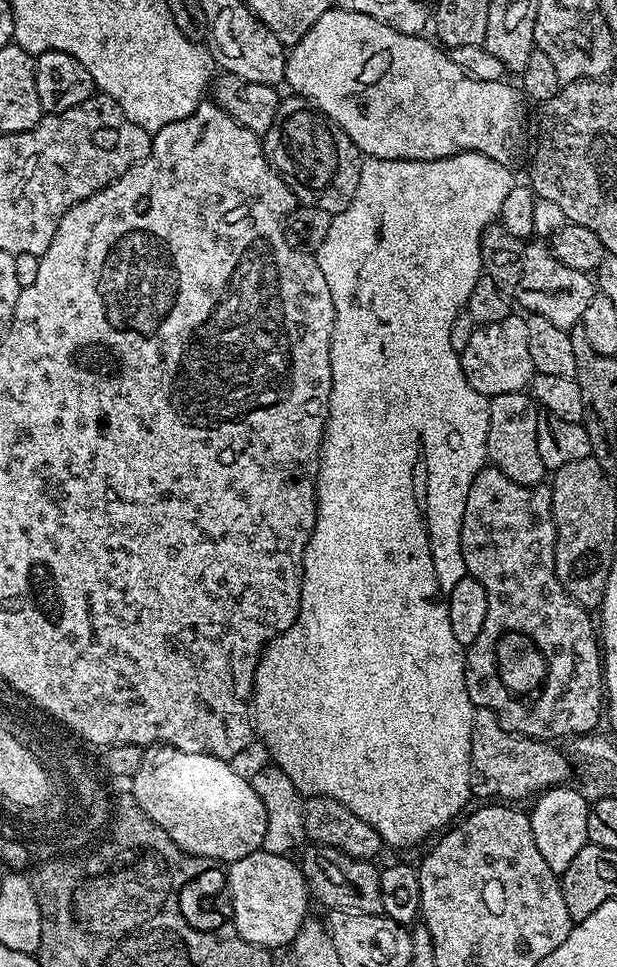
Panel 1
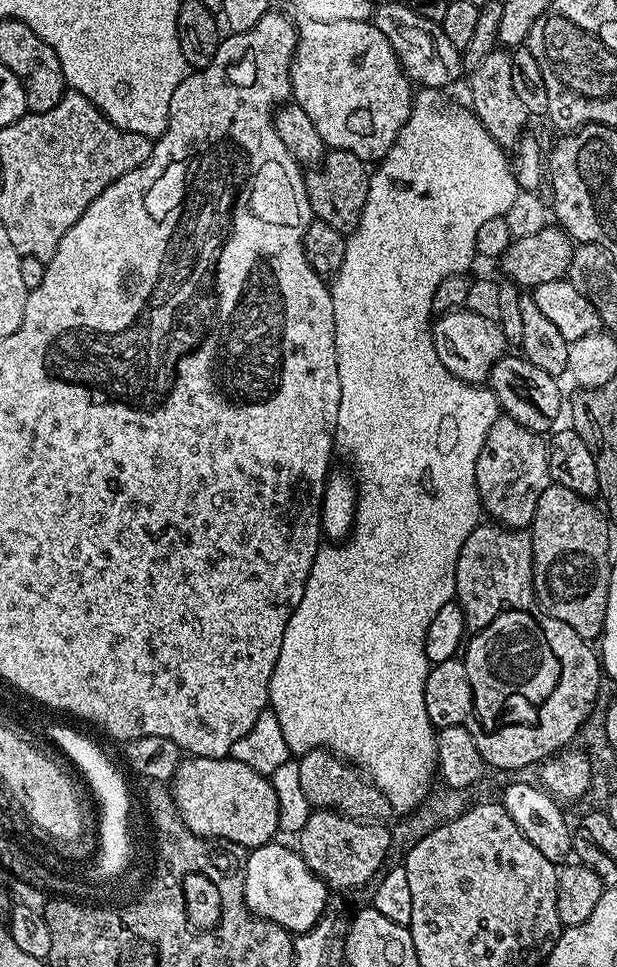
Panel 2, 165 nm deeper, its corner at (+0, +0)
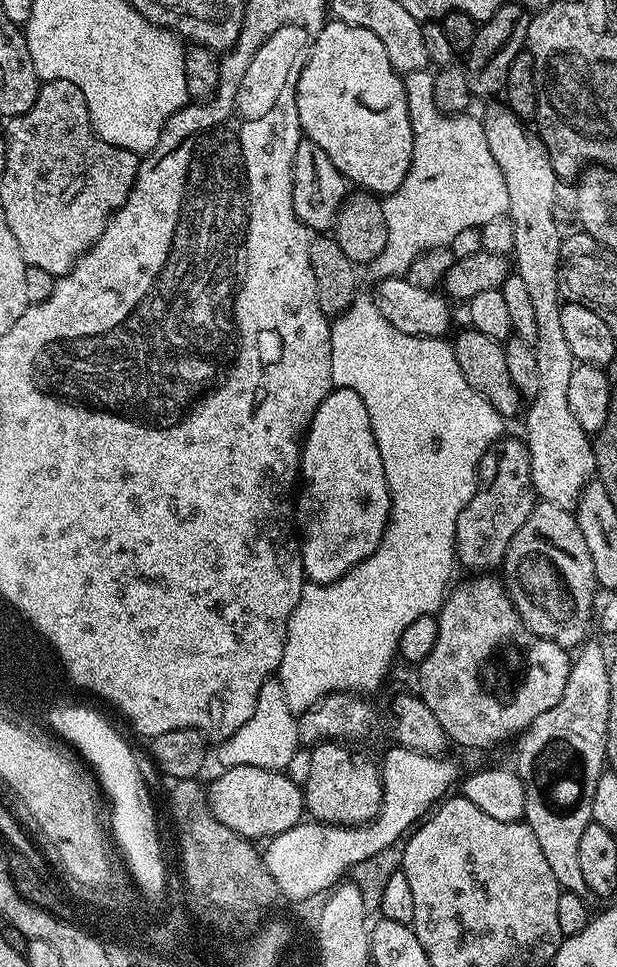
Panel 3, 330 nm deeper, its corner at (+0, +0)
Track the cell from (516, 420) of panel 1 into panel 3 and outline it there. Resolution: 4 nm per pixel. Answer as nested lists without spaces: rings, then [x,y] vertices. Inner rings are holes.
[[[511,434],[495,440],[482,454],[478,470],[478,482],[474,498],[458,514],[456,523],[456,558],[459,567],[492,570],[503,561],[506,550],[522,527],[522,522],[530,518],[530,510],[538,503],[530,474],[530,454],[523,439],[516,440]]]

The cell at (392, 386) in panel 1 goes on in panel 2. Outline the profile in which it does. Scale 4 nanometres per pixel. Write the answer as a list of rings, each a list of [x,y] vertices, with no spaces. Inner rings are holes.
[[[421,87],[415,93],[412,113],[402,126],[394,146],[390,146],[387,154],[371,169],[362,218],[356,229],[345,239],[346,254],[342,258],[342,266],[330,280],[340,383],[335,447],[339,451],[341,448],[352,463],[351,471],[354,473],[357,490],[356,520],[352,523],[352,530],[347,539],[343,542],[329,543],[317,550],[306,582],[306,590],[302,594],[302,602],[298,602],[282,634],[278,662],[274,666],[274,674],[268,687],[270,710],[278,718],[278,726],[282,726],[282,734],[286,734],[289,753],[303,754],[315,748],[327,748],[335,752],[337,756],[366,773],[367,779],[375,784],[378,790],[382,790],[382,794],[386,794],[392,811],[396,814],[407,814],[418,807],[426,798],[438,772],[437,729],[432,723],[430,714],[426,714],[424,697],[426,678],[430,671],[424,649],[426,630],[430,626],[430,618],[434,618],[434,614],[438,614],[442,606],[453,603],[456,595],[456,567],[462,542],[466,542],[466,538],[482,520],[482,505],[476,485],[478,454],[482,454],[482,442],[486,442],[490,426],[494,426],[496,417],[501,415],[500,404],[496,401],[491,388],[467,384],[465,380],[450,374],[446,366],[442,366],[442,358],[438,358],[438,350],[434,350],[430,331],[434,319],[432,299],[434,290],[438,290],[438,282],[442,282],[442,278],[459,276],[469,271],[467,268],[471,266],[472,259],[476,260],[478,256],[475,248],[478,230],[490,218],[503,217],[513,205],[514,198],[517,198],[522,191],[516,181],[516,175],[512,172],[509,153],[504,153],[507,151],[502,145],[494,138],[490,138],[480,119],[472,113],[471,107],[459,108],[458,105],[444,100],[444,95],[443,91],[425,87]]]

